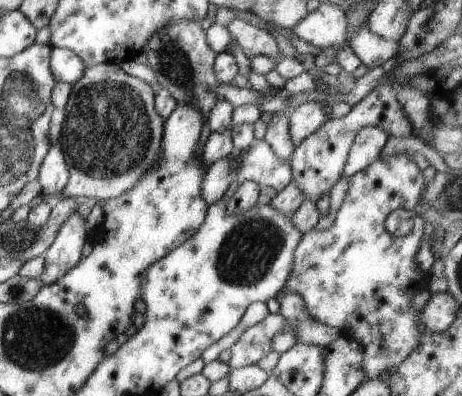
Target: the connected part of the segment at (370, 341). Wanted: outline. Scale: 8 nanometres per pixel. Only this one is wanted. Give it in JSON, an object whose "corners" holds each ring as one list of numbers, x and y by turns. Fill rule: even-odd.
{"corners":[[394,153,391,156,384,158,375,158,374,162,371,162,366,168,359,170,356,174,353,174,347,183,346,192,338,210,336,210,336,215,334,222,330,228,325,230,316,231,308,229,304,233,301,233,300,240,296,243,293,250,293,267,290,271,289,277,284,283,286,287,286,292,295,292,302,297,305,302,305,307,309,317,314,319,316,322,321,322,323,325,334,327,334,330,338,330,338,334,341,336,346,336,347,338,354,339,362,347,363,359,363,373,364,380,378,377,379,373,384,370,392,370,406,355,414,348,417,347,419,342,419,336,422,334,425,326,421,321,420,312,415,312,410,306,410,300,414,298,414,294,418,294,422,289,426,289,427,277,419,270,415,261,415,254,419,251,419,246,422,240,422,224,424,224,425,218,420,217,417,211,417,202,421,199,422,189,425,187,424,177,422,177,422,171,416,167,416,164,408,154,405,153],[403,208,408,209,413,212,413,225,410,232,407,232,403,237,392,236,385,229,385,218,386,215,394,209]]}

